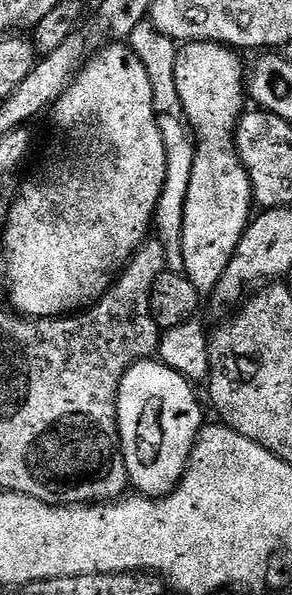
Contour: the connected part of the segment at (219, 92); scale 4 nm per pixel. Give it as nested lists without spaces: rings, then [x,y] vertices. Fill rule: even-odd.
[[[186,42],[177,49],[175,58],[176,90],[182,103],[182,112],[189,127],[198,131],[196,134],[196,155],[191,172],[191,184],[188,188],[184,212],[180,215],[183,222],[181,271],[190,280],[199,294],[213,293],[214,287],[220,282],[224,270],[228,270],[228,262],[234,257],[236,246],[244,234],[246,225],[252,219],[250,204],[252,205],[252,189],[246,168],[238,157],[238,150],[234,147],[233,131],[242,119],[244,105],[248,96],[244,91],[244,72],[242,76],[242,60],[235,49],[224,44],[209,42]]]

